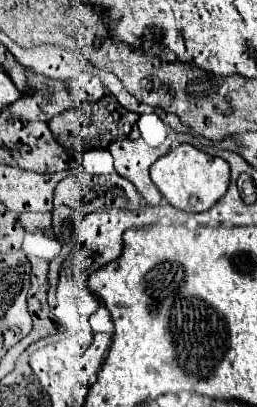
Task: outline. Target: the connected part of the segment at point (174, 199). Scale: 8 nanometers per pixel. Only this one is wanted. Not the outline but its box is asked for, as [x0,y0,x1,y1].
[150,144,230,212]

